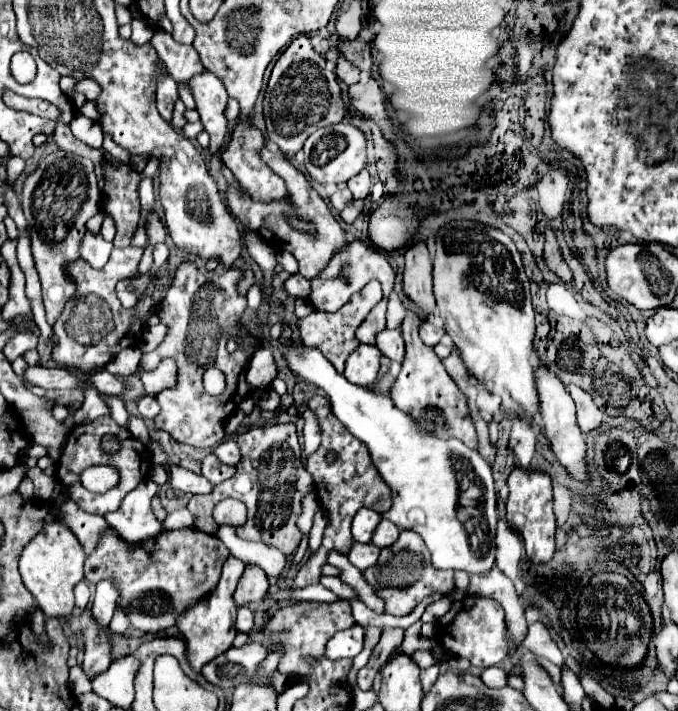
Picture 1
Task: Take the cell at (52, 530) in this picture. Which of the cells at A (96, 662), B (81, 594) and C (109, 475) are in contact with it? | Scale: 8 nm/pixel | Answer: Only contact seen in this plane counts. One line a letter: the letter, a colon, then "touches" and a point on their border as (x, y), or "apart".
A: touches (70, 615)
B: touches (73, 593)
C: apart

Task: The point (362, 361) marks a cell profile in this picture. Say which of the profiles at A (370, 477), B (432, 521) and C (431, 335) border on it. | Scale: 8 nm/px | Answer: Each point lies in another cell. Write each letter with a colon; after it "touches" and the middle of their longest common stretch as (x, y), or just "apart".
A: apart
B: touches (354, 383)
C: apart

